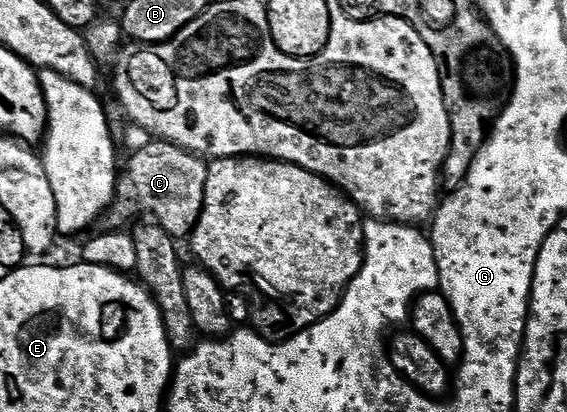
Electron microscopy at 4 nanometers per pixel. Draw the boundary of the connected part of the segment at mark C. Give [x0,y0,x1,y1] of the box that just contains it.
[104,138,208,238]

